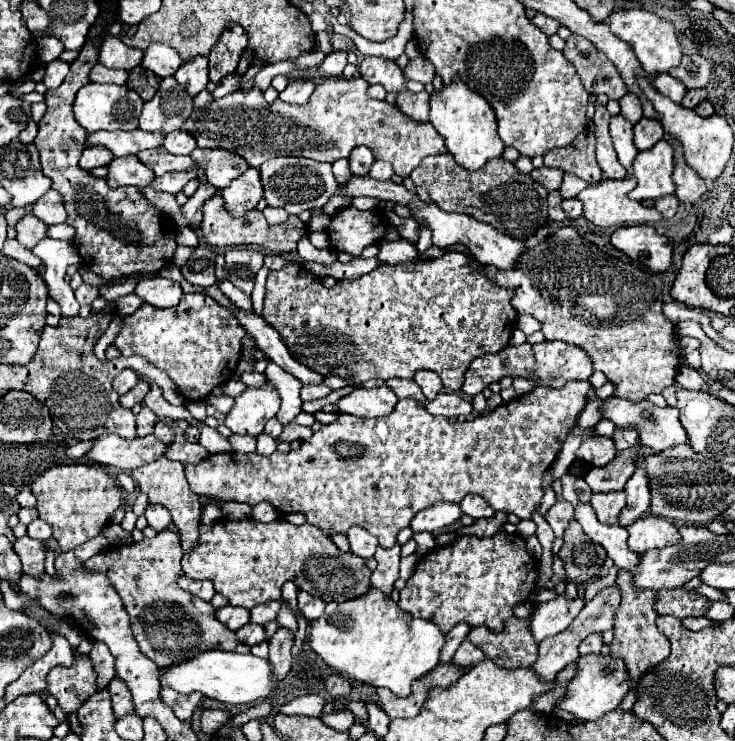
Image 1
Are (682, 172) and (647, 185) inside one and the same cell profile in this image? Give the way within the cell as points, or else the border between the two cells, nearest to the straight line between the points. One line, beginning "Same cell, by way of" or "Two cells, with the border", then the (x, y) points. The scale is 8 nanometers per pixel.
Two cells, with the border (665, 139), (674, 149), (674, 171), (672, 178), (676, 185), (675, 195)

